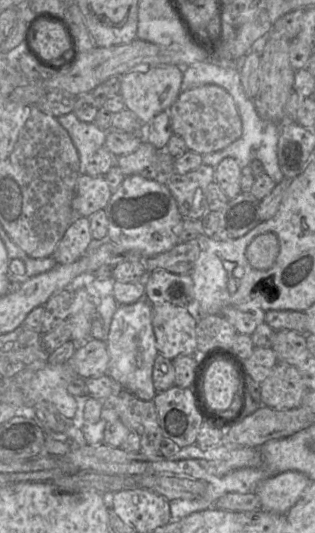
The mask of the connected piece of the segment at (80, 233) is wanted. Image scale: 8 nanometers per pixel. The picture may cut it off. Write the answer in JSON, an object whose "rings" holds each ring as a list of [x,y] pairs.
{"rings":[[[76,216],[57,245],[52,257],[58,264],[70,264],[80,259],[93,241],[88,217]]]}

